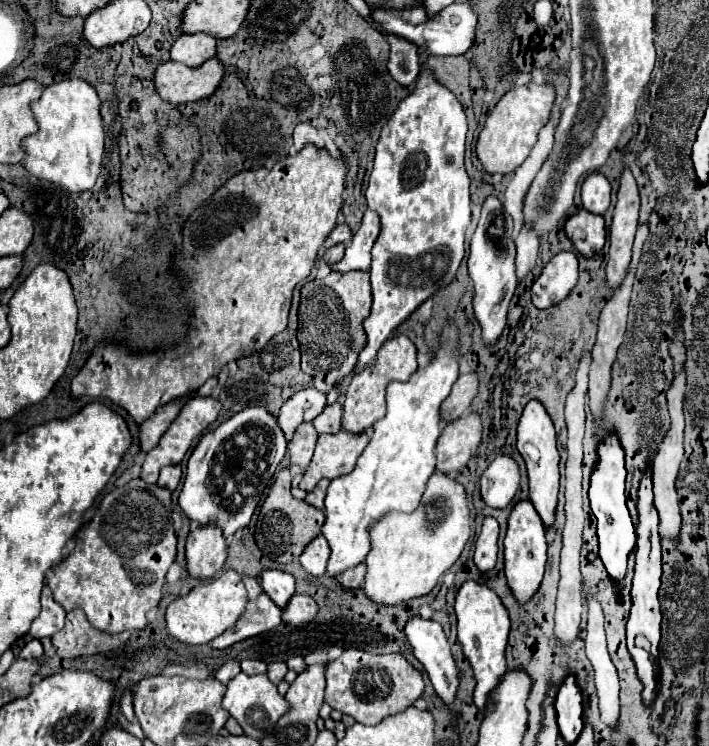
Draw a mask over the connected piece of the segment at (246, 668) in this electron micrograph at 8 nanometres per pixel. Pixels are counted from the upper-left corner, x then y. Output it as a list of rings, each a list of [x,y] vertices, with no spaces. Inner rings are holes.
[[[243,660],[241,662],[241,670],[245,674],[265,674],[267,672],[267,664],[261,660]]]

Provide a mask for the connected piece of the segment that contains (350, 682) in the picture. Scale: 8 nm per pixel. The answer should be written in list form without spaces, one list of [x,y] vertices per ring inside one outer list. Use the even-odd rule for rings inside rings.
[[[345,650],[337,660],[325,666],[325,702],[353,716],[361,724],[377,724],[381,718],[409,708],[425,688],[423,676],[401,654],[377,656],[365,650]]]

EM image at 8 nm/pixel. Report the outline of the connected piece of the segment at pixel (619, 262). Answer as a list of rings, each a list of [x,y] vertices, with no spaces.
[[[625,166],[619,180],[617,204],[609,228],[609,264],[607,264],[607,286],[617,288],[617,282],[625,276],[631,258],[633,234],[639,220],[639,192],[631,170]]]

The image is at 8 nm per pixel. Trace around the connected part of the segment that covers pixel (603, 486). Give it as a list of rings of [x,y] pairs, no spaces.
[[[607,434],[597,444],[597,460],[589,480],[589,506],[597,518],[597,538],[599,538],[599,558],[603,560],[609,576],[615,582],[621,582],[625,576],[627,556],[633,552],[633,522],[625,504],[625,460],[623,448],[615,434]]]

